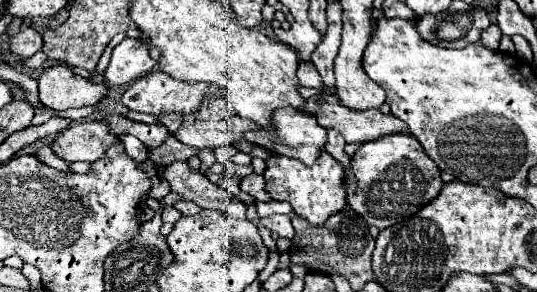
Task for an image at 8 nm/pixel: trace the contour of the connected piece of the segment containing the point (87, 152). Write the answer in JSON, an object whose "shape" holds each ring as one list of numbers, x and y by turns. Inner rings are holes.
{"shape":[[82,122,60,132,50,142,50,148,66,162,94,162,104,156,112,142,118,142,118,138,104,128,104,122]]}

